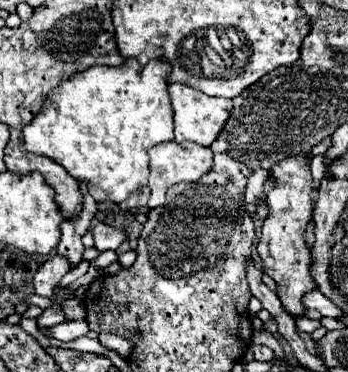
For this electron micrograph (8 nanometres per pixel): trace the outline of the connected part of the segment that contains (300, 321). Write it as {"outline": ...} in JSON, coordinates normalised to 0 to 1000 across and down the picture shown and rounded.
{"outline":[[[859,852],[848,858],[851,882],[859,892],[897,895],[911,882],[922,879],[914,860],[897,860],[879,852]]]}

